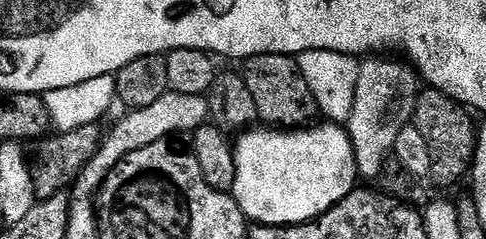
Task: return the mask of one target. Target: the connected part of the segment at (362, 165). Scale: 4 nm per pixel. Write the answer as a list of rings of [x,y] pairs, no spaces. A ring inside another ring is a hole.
[[[365,57],[360,60],[361,68],[359,69],[359,85],[355,87],[355,109],[351,109],[351,117],[349,118],[347,124],[347,130],[349,136],[351,137],[351,145],[355,149],[355,165],[357,166],[357,174],[362,180],[373,179],[373,181],[380,180],[381,173],[391,158],[391,152],[393,146],[395,145],[395,137],[399,137],[399,133],[404,129],[404,127],[410,126],[413,122],[413,110],[417,104],[417,96],[419,94],[419,76],[412,66],[408,62],[402,61],[400,63],[400,58],[397,57]]]

